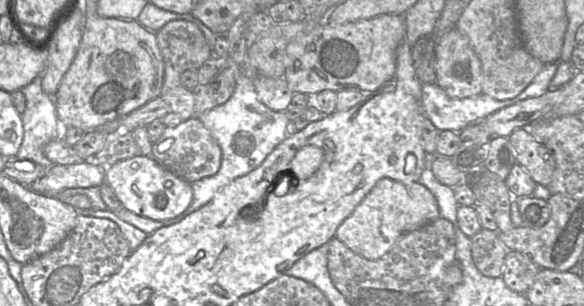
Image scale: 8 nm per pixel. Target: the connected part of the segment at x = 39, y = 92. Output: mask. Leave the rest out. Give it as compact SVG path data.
M42 74L21 91L26 98L26 108L21 114L24 135L16 156L51 168L54 164L44 155L43 148L49 141L61 137L62 124L57 117L54 98L43 90Z

